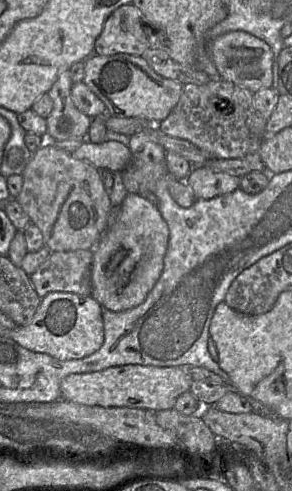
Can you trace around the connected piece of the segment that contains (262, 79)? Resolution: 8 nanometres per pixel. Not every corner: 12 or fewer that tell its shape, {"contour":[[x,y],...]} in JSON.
{"contour":[[232,31],[208,43],[219,78],[250,91],[271,88],[273,53]]}

